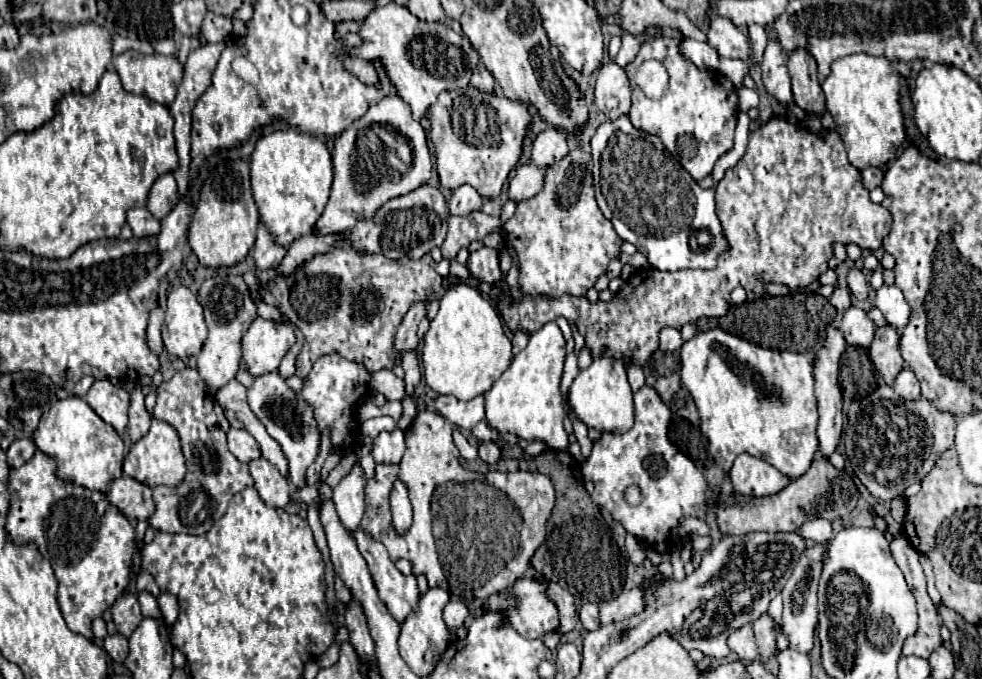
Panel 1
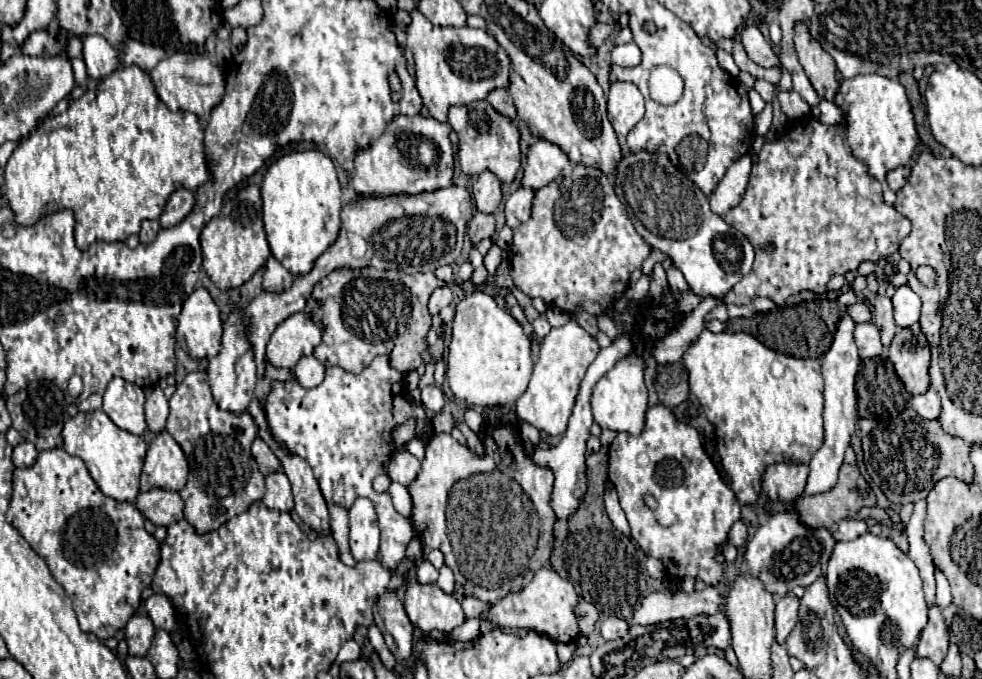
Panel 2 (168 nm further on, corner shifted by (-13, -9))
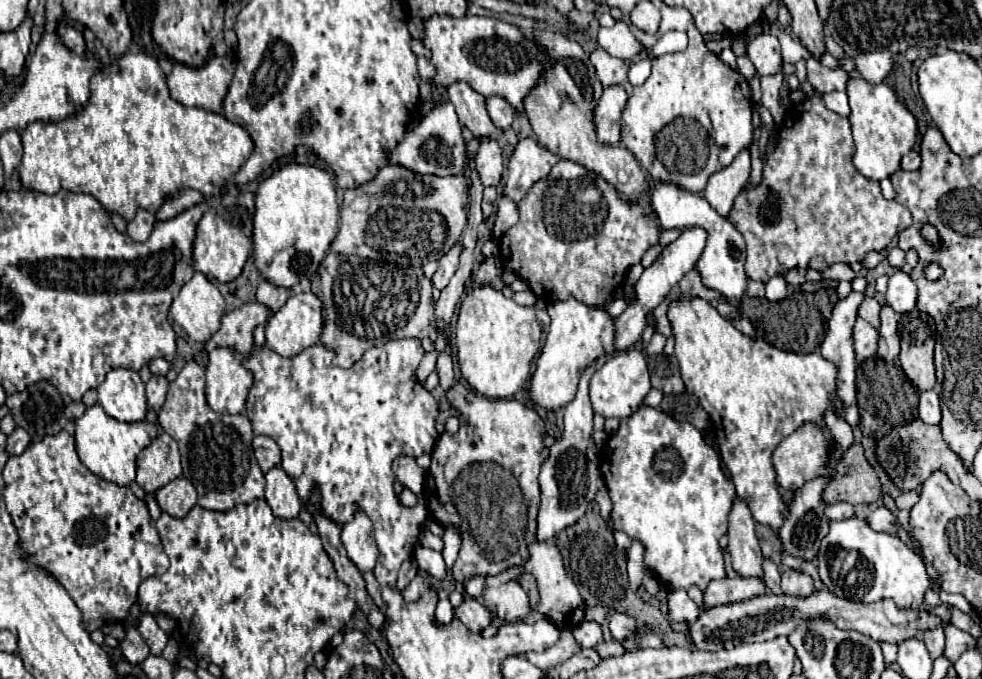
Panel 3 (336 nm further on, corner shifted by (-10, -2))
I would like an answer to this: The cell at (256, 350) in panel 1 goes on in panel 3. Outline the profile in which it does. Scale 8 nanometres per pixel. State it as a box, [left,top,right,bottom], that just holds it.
[265,293,323,357]

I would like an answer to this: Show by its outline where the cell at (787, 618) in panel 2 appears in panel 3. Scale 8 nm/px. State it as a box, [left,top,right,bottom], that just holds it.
[781,571,813,597]

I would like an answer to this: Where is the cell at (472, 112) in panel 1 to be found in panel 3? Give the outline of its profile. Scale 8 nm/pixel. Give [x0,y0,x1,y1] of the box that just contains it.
[447,83,497,139]

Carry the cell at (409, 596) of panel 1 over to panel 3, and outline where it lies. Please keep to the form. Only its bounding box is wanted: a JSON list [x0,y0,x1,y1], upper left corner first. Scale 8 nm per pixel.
[453,597,491,631]

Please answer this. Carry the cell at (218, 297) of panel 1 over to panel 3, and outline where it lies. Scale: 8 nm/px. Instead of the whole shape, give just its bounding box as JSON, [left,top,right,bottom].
[207,347,253,413]

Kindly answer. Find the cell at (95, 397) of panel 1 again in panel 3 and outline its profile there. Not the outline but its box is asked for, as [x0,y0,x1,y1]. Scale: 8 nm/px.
[97,369,145,423]

